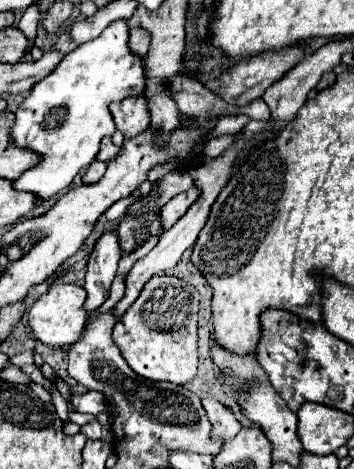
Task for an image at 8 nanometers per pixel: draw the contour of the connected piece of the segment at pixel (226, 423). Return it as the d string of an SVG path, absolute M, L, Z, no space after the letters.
M205 398L205 400L203 400L203 406L205 406L207 416L209 416L211 424L213 424L213 436L215 436L215 438L221 438L223 444L225 444L227 440L235 438L235 436L239 434L239 430L243 428L243 426L235 420L233 412L231 412L227 406L223 406L221 402L217 402L215 398Z

